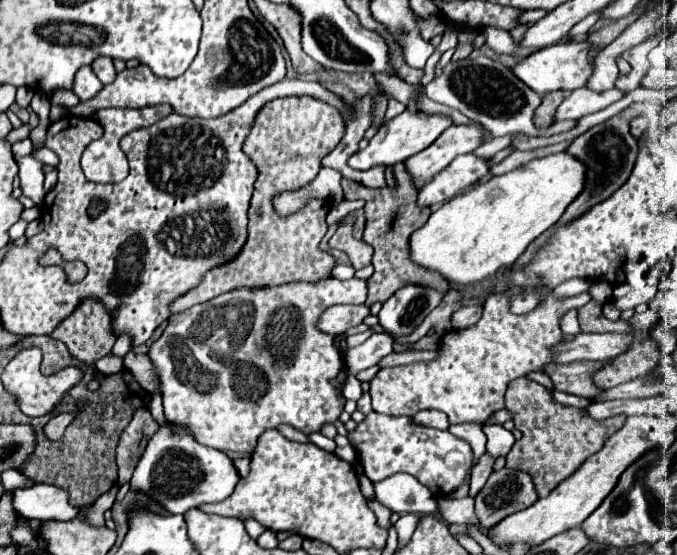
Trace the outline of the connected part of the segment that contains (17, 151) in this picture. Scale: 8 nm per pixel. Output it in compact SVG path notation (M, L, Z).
M25 138L21 142L15 142L15 146L13 146L13 154L15 154L17 160L27 156L27 154L31 154L31 152L33 152L33 142L29 138Z

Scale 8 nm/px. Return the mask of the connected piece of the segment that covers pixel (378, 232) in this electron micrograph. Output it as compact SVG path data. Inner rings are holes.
M399 162L393 168L395 174L395 186L383 186L383 188L367 188L361 184L355 184L347 178L341 180L343 192L347 200L357 200L363 198L365 204L365 216L367 216L367 226L365 226L365 234L363 234L363 242L367 242L369 246L373 246L373 258L371 264L375 268L373 276L367 280L369 286L369 296L367 296L367 306L371 306L373 302L385 302L389 296L393 296L399 286L403 284L423 284L423 286L431 286L435 290L445 292L449 288L447 280L433 270L427 270L419 264L415 264L411 260L411 252L409 252L409 236L421 228L429 216L431 210L429 208L421 208L417 206L417 194L419 188L411 182L411 176L405 168L405 162Z

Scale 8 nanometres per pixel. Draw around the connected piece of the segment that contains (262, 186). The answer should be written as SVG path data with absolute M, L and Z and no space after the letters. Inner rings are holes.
M287 96L267 102L255 116L243 144L243 151L257 166L255 192L249 208L249 238L243 252L231 264L219 266L203 278L203 284L181 300L171 304L171 312L183 312L195 304L203 304L215 296L237 288L267 288L289 282L321 282L331 278L335 258L319 250L319 242L327 232L325 216L331 210L325 199L311 198L301 210L289 216L279 216L273 208L273 198L281 192L305 188L321 170L321 160L339 144L345 134L345 120L341 112L311 96ZM265 106L273 110L265 114Z

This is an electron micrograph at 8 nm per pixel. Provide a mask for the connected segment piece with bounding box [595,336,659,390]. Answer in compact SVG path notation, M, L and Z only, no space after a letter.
M641 336L639 342L629 352L613 358L607 368L595 374L595 384L607 390L617 384L629 382L637 376L643 376L657 366L659 362L657 356L659 356L659 350L653 346L653 340L649 336Z

